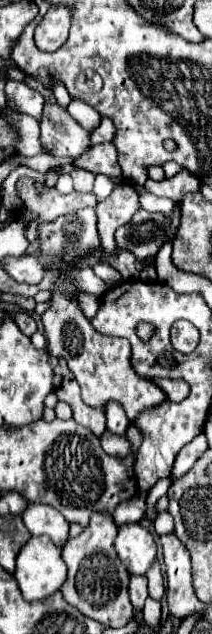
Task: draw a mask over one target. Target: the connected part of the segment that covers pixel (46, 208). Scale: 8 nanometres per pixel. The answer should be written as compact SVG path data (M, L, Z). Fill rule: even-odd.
M22 179L18 181L18 193L20 197L24 199L26 203L26 209L32 209L40 215L38 221L30 223L28 225L28 239L30 241L38 241L38 231L36 227L42 223L42 221L52 221L60 215L66 215L66 213L74 213L82 207L94 207L98 203L98 197L94 193L68 193L68 195L60 195L56 189L48 189L44 187L42 195L36 193L34 189L34 183L30 179Z

